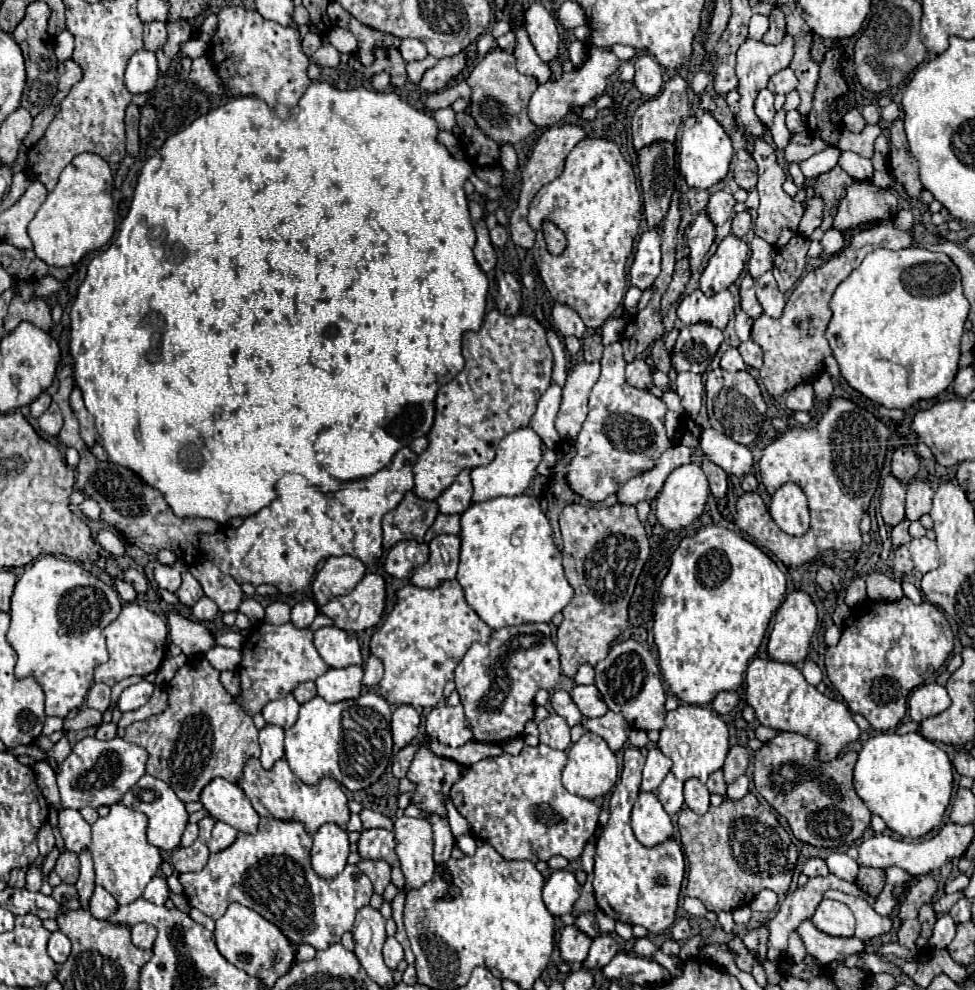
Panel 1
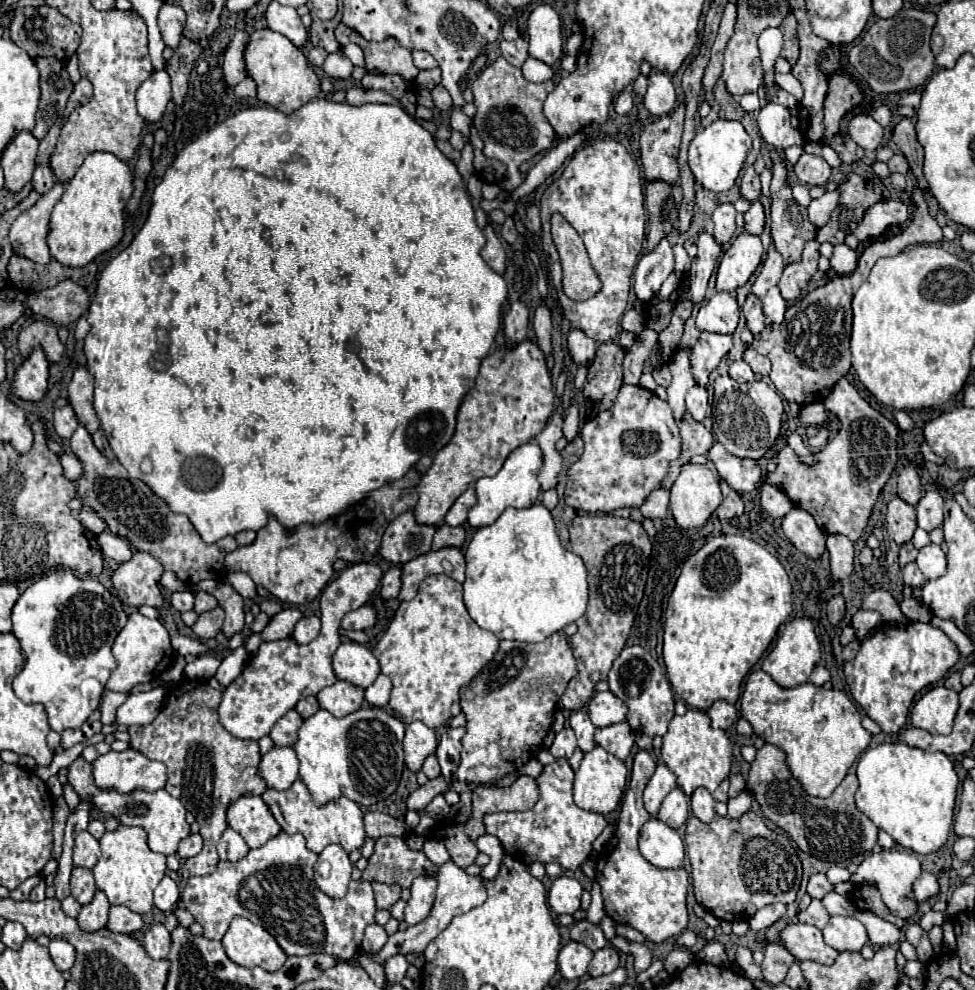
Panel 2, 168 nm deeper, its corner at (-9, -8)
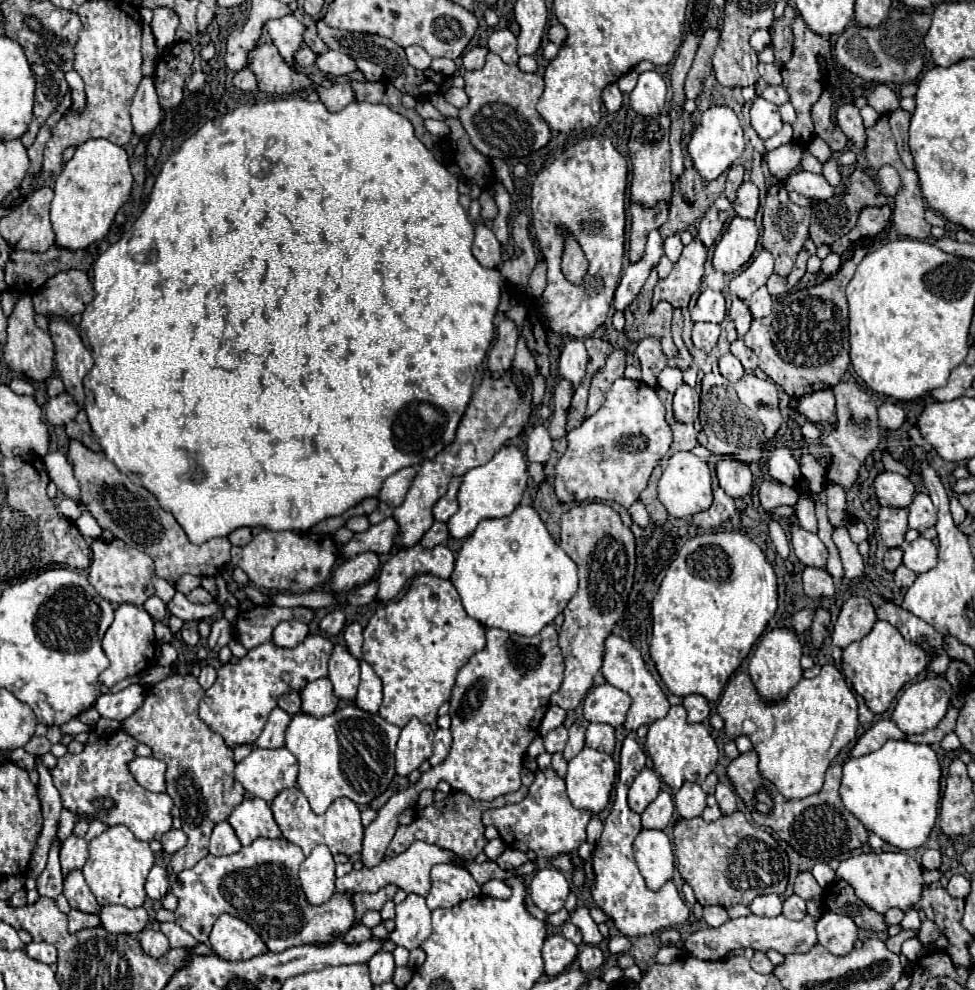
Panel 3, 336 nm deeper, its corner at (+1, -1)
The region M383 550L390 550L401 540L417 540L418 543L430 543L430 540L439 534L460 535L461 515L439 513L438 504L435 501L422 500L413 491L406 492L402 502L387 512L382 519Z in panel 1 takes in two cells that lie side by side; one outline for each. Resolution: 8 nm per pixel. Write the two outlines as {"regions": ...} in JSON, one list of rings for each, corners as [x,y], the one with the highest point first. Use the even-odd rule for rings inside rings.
{"regions":[[[[413,491],[406,492],[402,502],[382,519],[383,550],[390,550],[401,540],[425,543],[424,536],[439,514],[435,501],[422,500]]],[[[442,514],[436,515],[435,522],[428,528],[424,536],[425,543],[430,543],[430,540],[439,534],[460,535],[461,532],[461,515],[459,514]]]]}

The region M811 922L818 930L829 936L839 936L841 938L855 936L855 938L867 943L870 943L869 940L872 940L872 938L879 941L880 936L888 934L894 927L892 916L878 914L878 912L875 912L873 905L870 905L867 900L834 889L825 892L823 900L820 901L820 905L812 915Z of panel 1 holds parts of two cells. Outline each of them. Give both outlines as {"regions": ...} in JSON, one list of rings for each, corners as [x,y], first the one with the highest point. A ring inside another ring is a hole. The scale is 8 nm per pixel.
{"regions":[[[[827,890],[823,899],[837,900],[846,904],[847,908],[854,913],[855,917],[855,938],[870,943],[869,940],[875,938],[879,941],[880,936],[888,934],[894,927],[892,916],[882,916],[875,912],[873,905],[867,900],[858,896],[844,894],[838,890]]],[[[823,899],[814,911],[811,922],[829,936],[848,938],[855,934],[855,917],[846,904]]]]}

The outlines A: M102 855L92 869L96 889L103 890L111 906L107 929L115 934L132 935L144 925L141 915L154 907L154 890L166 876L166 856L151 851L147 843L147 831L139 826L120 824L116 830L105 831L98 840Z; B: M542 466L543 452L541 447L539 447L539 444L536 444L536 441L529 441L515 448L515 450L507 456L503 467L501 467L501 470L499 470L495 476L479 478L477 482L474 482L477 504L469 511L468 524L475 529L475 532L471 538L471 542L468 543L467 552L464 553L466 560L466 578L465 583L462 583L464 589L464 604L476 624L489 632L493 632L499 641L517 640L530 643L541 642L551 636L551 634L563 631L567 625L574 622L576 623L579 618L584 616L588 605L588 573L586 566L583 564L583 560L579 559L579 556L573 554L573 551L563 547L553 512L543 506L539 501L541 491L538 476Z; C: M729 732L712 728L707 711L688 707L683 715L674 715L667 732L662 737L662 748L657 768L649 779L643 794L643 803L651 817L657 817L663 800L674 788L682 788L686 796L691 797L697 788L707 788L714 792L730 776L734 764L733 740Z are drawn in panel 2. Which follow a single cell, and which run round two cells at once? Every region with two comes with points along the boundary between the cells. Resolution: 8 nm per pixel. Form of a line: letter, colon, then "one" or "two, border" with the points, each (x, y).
A: two, border (111, 905), (124, 905), (140, 915)
B: two, border (539, 501), (522, 508), (507, 507), (491, 523), (475, 529)
C: two, border (659, 760), (672, 771), (676, 777), (677, 786)

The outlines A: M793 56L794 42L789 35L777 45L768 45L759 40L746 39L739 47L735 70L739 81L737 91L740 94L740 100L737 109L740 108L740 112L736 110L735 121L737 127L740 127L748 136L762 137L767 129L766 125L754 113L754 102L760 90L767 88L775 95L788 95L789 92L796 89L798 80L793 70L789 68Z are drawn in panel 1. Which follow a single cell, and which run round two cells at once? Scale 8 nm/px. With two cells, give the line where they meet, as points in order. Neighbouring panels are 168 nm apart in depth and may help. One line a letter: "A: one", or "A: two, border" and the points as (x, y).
A: two, border (788, 67), (784, 67), (774, 73), (769, 78), (766, 84), (767, 87)

